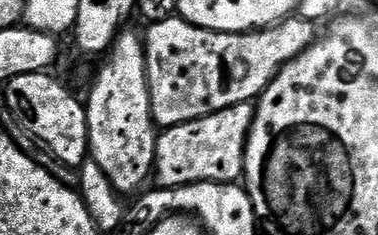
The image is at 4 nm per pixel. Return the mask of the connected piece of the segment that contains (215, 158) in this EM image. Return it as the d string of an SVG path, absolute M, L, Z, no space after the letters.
M238 103L212 115L168 127L155 140L153 179L159 187L180 187L190 183L239 183L247 134L255 116L251 103Z

